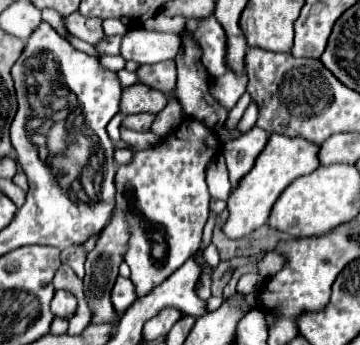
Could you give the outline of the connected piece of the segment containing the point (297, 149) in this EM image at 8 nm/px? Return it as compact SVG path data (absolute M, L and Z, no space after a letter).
M277 133L271 135L267 147L257 157L251 173L247 173L247 177L243 177L243 181L239 181L239 185L229 195L229 201L227 201L229 217L223 227L223 233L229 239L241 239L241 237L253 233L255 229L259 229L261 225L265 225L269 211L271 211L273 203L277 201L277 197L281 195L281 191L297 177L307 175L319 167L317 151L319 151L319 147L311 145L305 139L299 139L299 137L291 139L291 137L277 135Z

